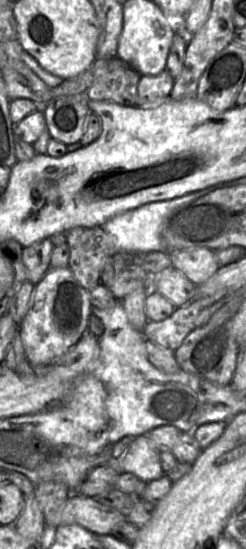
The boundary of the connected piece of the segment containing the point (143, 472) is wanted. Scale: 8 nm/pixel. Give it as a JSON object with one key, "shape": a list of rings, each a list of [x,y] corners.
{"shape":[[[145,435],[136,437],[125,455],[119,459],[111,458],[106,465],[114,468],[119,473],[130,472],[144,482],[159,479],[165,474],[160,462],[160,450]]]}

